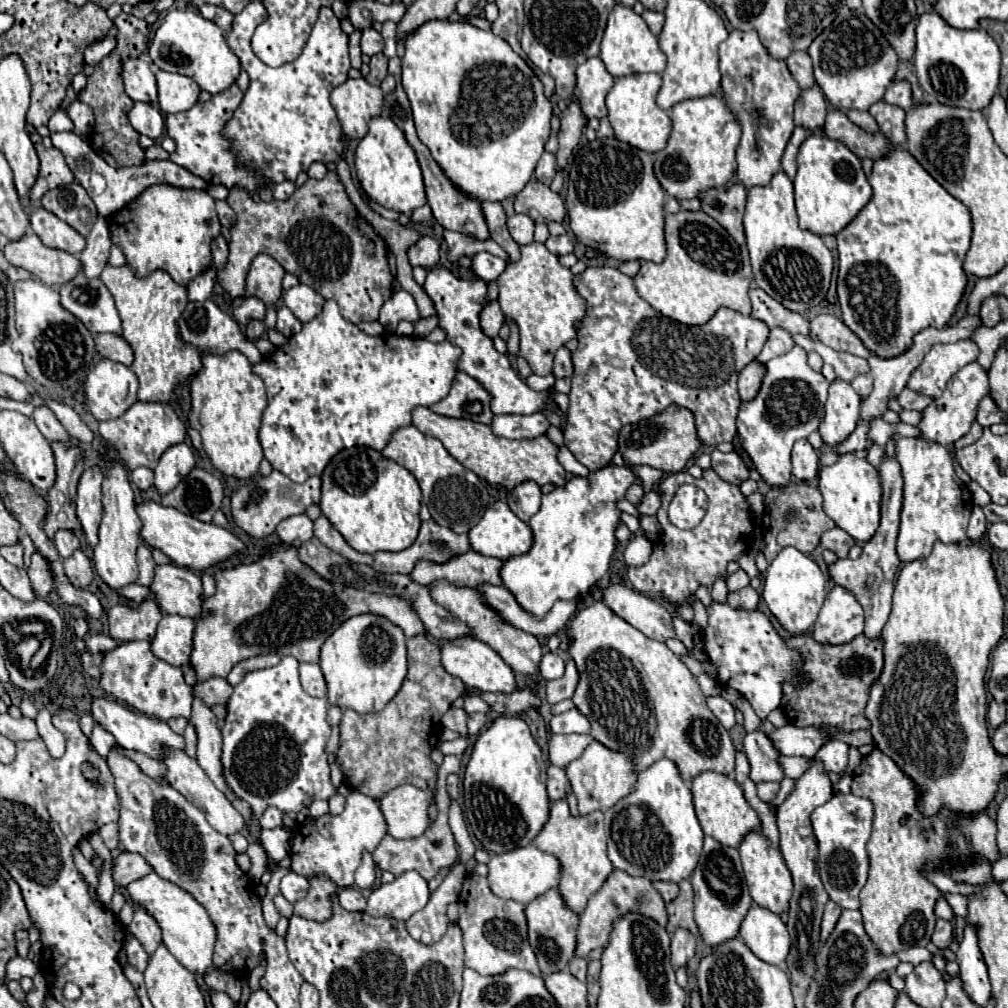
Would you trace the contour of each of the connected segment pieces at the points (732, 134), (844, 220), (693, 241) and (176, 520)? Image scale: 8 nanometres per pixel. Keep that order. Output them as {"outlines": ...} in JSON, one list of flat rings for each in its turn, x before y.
{"outlines":[[[723,93,687,99,671,109,673,131,667,147,655,155,655,175,661,187,675,199,693,199,697,193,725,185,735,173,735,151,741,139,741,127,735,113,727,107]],[[813,133,803,141,793,183,799,227,815,235,837,235,871,199,871,185,861,169,861,159,849,147,823,133]],[[685,211,679,213,667,213,665,217,665,241,667,241,667,257,663,263,643,261,641,271,635,275,635,287,639,295,661,315,671,317,683,325,703,325,707,323,719,307,729,307,733,311,739,311,743,315,751,313,751,301,749,301,749,283,751,283,751,267,743,267,739,245,715,219,711,219,703,211]],[[143,503,137,507,137,513,143,521,141,537,147,545,161,549,175,565,187,567,193,571,205,571,217,563,227,561,235,553,245,553,245,543,231,531,217,527,213,523,203,523,199,519,193,519,173,507,163,507,161,503]]]}

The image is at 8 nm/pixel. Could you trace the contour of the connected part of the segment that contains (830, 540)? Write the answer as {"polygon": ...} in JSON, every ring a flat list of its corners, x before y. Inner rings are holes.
{"polygon":[[839,527,829,529,829,531,823,533,823,537,821,537,821,547,835,551,839,559,845,559,845,557,847,557,851,545,855,545,855,539,853,539,847,531,843,531,843,529,839,529]]}

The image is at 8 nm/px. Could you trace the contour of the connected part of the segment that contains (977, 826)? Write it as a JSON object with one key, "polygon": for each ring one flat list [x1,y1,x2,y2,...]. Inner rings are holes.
{"polygon":[[879,749,865,755,861,765,853,771,851,791,871,799,875,805,873,835,867,843,871,869,867,885,861,891,865,931,883,955,915,945,925,947,931,941,937,919,933,907,941,897,941,891,927,879,927,875,967,861,997,861,999,847,995,843,995,821,985,811,965,817,947,807,933,817,925,817,917,803,921,795,917,783]]}

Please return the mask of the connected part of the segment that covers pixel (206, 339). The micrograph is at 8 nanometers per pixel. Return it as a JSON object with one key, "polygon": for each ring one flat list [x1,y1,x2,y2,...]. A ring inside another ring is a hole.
{"polygon":[[207,299,207,301,203,301,203,303,191,301,191,303,187,305,187,309,183,311,183,315,179,317,179,331,181,331,181,337,183,337,187,343,193,343,201,353,227,353,227,351,231,351,231,349,237,349,237,351,241,351,243,355,247,355,247,359,249,359,251,363,261,363,261,361,263,361,263,355,259,353,259,349,255,347,255,343,249,341,249,339,241,333,237,321,235,321,231,315,223,313,223,311,219,309,219,305,217,305,213,299]]}

